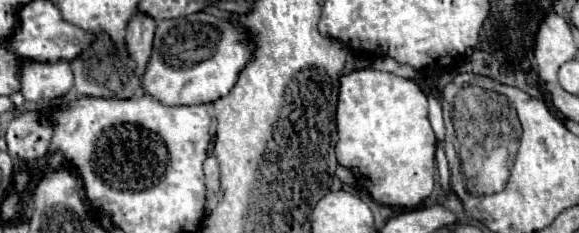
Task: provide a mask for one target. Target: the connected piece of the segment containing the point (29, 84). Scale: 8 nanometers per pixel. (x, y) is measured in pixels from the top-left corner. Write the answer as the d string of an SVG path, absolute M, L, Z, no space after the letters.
M25 60L19 66L21 94L29 102L47 102L73 92L73 70L69 60L35 62Z

